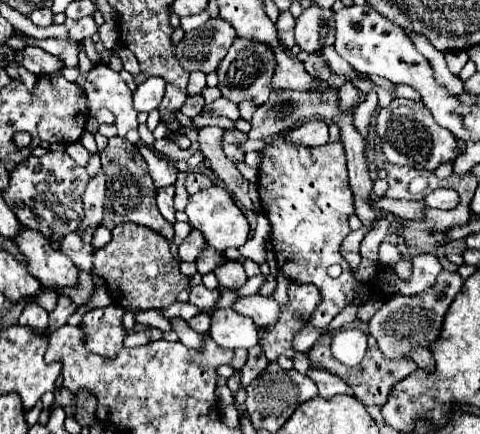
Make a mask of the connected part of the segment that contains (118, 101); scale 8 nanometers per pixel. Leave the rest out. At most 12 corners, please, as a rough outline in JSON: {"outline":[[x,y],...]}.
{"outline":[[94,66],[86,74],[90,114],[106,108],[118,136],[138,128],[132,94],[118,72]]}

